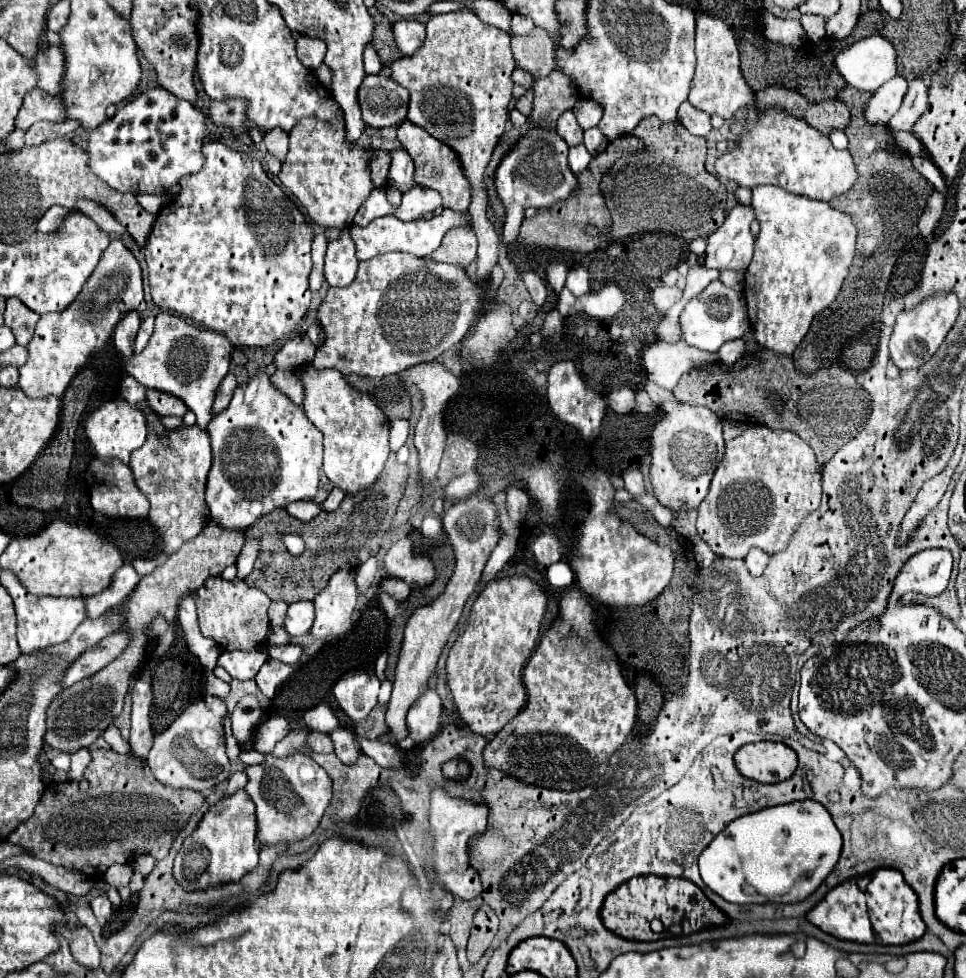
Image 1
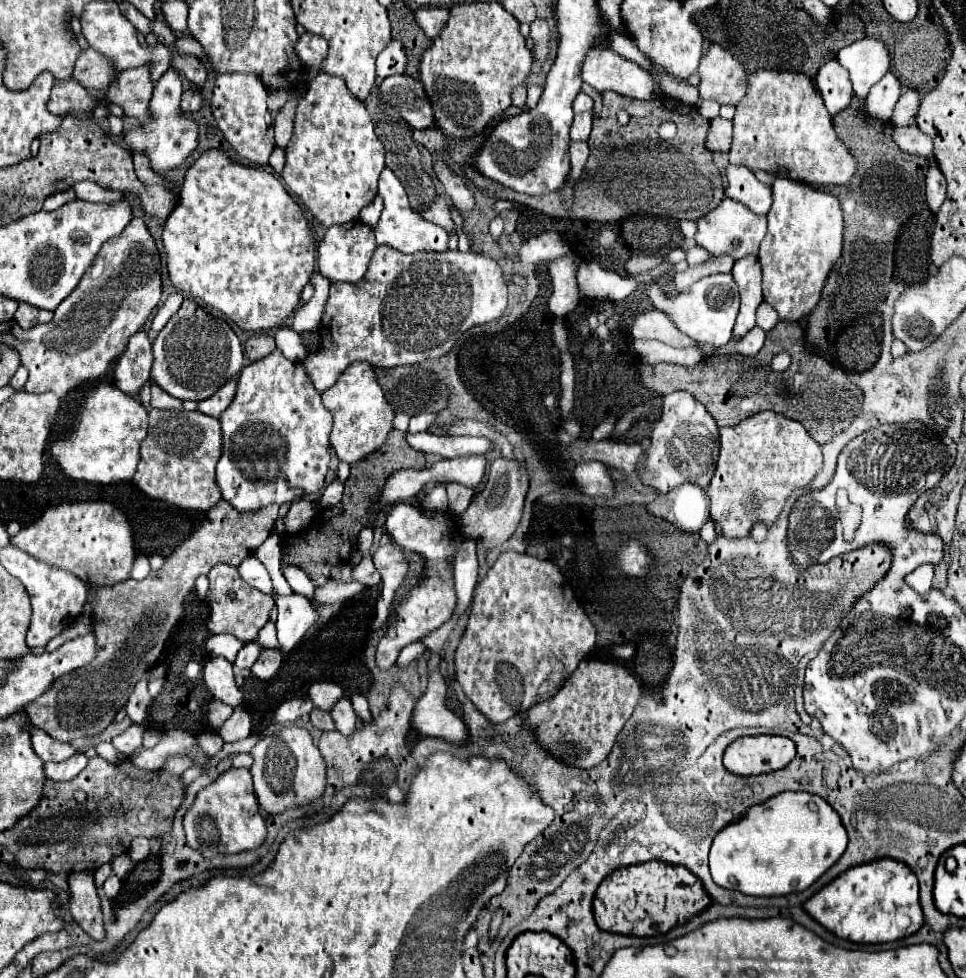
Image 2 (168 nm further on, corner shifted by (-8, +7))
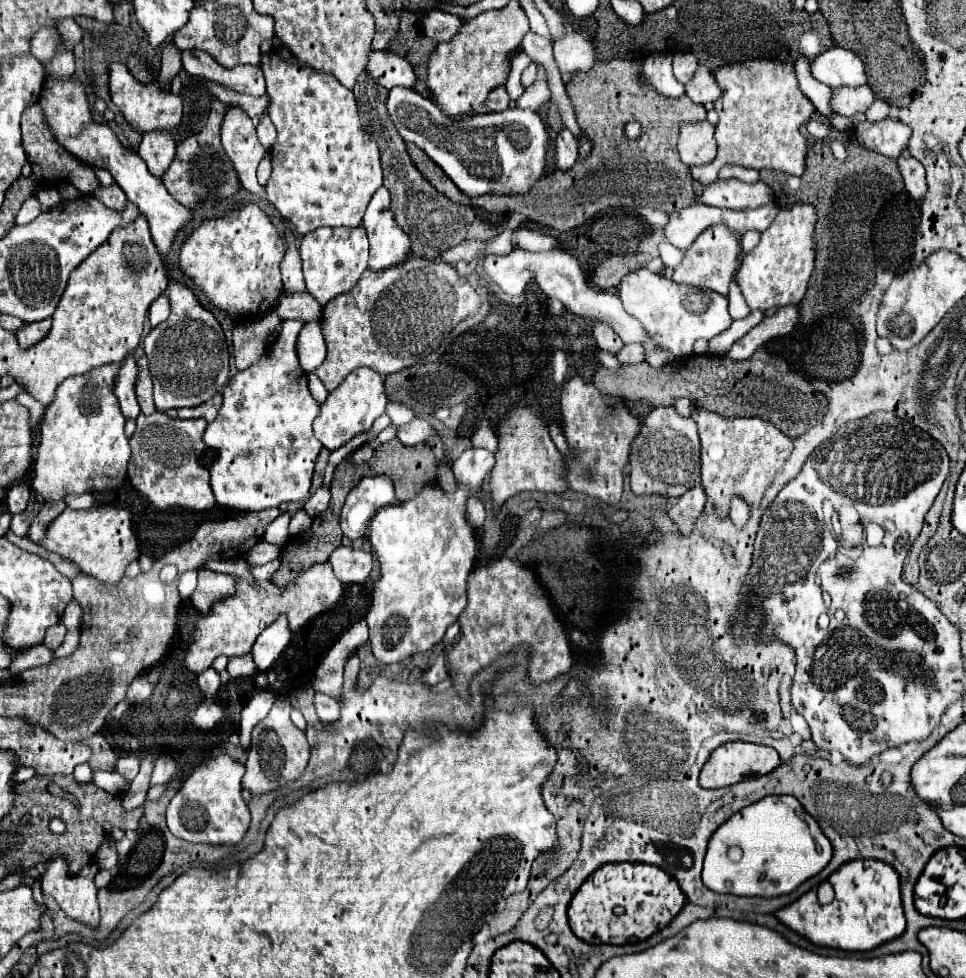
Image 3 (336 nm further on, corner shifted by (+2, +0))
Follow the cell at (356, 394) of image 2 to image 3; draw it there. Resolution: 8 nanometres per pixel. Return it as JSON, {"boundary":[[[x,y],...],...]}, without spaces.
{"boundary":[[[368,368],[352,370],[344,382],[328,394],[322,402],[322,410],[314,420],[314,436],[328,448],[330,452],[346,446],[352,438],[370,432],[374,420],[386,412],[386,394],[384,394],[384,378]]]}

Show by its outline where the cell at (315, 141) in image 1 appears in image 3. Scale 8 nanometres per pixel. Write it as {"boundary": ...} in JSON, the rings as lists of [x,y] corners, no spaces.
{"boundary":[[[264,54],[260,68],[266,78],[266,94],[272,100],[266,112],[278,130],[276,144],[270,150],[272,176],[264,186],[266,198],[302,236],[320,226],[360,226],[372,194],[382,186],[382,168],[378,146],[360,124],[352,90],[342,86],[332,74],[314,72],[302,64],[294,66],[278,54]]]}

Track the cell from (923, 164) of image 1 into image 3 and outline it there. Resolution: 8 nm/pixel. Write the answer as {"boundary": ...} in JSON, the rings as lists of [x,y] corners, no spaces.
{"boundary":[[[886,118],[884,122],[862,122],[856,128],[858,142],[870,150],[876,150],[884,156],[898,158],[912,136],[912,130],[904,126],[900,120]]]}

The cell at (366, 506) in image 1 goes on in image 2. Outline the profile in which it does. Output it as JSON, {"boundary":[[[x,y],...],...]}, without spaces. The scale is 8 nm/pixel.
{"boundary":[[[394,429],[392,435],[386,439],[386,443],[378,451],[374,451],[374,455],[370,455],[370,459],[364,459],[362,463],[358,463],[358,467],[350,469],[342,501],[338,505],[330,507],[330,509],[324,509],[324,517],[320,515],[318,523],[312,523],[308,533],[300,535],[296,545],[290,549],[290,555],[286,555],[282,559],[282,565],[286,565],[286,563],[296,565],[302,571],[306,571],[306,575],[312,579],[312,583],[324,585],[330,577],[332,565],[342,563],[342,561],[346,561],[346,563],[350,561],[350,553],[354,551],[354,547],[358,543],[358,533],[364,527],[364,521],[366,521],[366,515],[368,515],[366,513],[366,509],[368,509],[366,503],[370,503],[370,499],[380,493],[386,477],[392,471],[408,469],[408,467],[424,469],[426,467],[426,457],[424,457],[422,451],[416,451],[406,443],[402,431]]]}

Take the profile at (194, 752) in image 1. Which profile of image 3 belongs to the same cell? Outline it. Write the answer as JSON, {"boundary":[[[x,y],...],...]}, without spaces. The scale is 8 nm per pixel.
{"boundary":[[[128,754],[128,756],[122,756],[122,758],[116,760],[116,768],[114,768],[114,770],[116,770],[118,774],[122,774],[124,780],[132,782],[134,776],[138,774],[138,768],[140,768],[140,760],[138,760],[138,756]]]}

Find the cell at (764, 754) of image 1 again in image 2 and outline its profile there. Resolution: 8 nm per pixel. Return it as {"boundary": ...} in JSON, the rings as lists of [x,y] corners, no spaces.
{"boundary":[[[780,735],[740,737],[724,751],[724,767],[742,777],[772,773],[786,767],[796,755],[796,745]]]}

